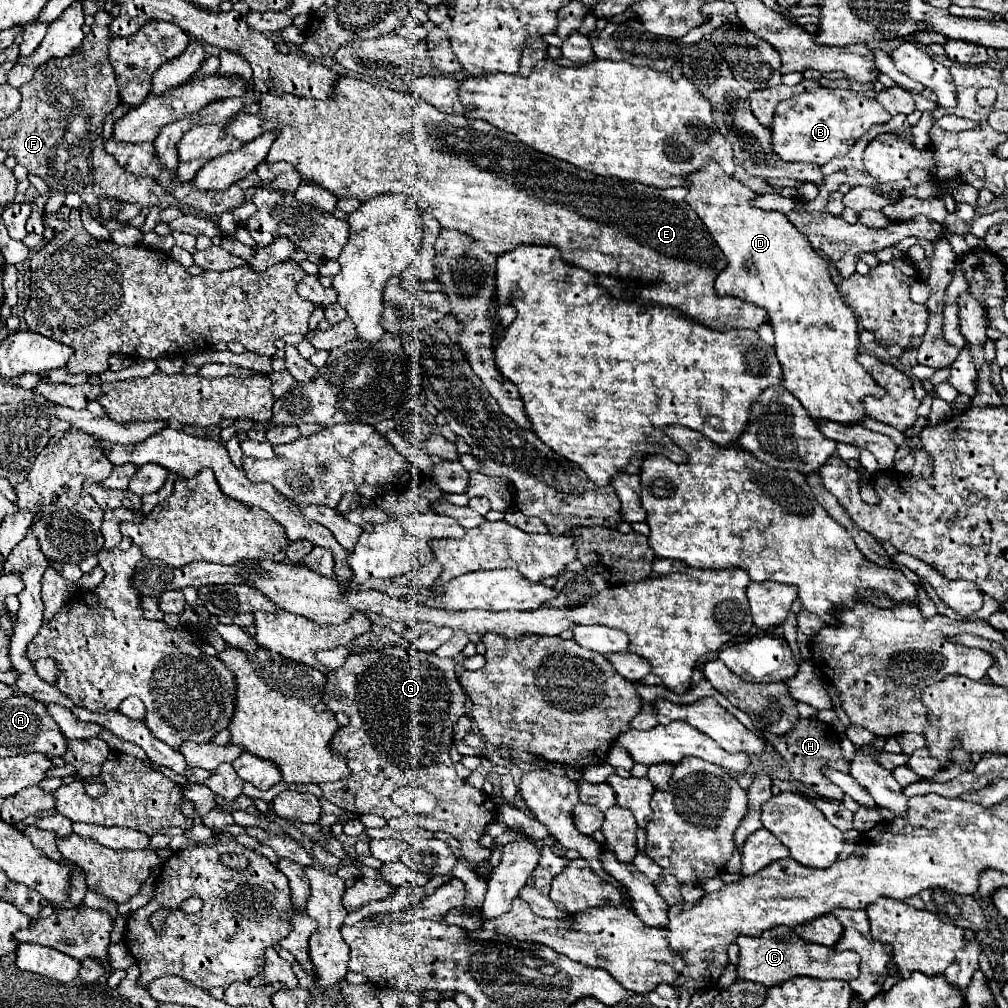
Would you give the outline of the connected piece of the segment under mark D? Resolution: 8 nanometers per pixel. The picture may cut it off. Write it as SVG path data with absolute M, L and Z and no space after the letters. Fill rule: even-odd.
M718 164L702 168L702 172L694 172L694 176L690 176L686 202L706 224L708 232L712 234L712 238L716 240L716 244L728 260L726 268L716 278L716 294L736 296L740 300L758 304L768 312L770 326L776 334L774 350L782 366L782 386L800 400L810 418L826 418L840 424L854 424L858 420L864 420L866 412L860 404L862 398L868 394L884 396L884 390L856 360L856 348L860 348L860 340L854 312L844 304L840 292L830 280L826 260L810 246L808 238L792 226L786 214L756 208L748 202L752 198L754 192L748 186L734 180L732 176L728 176L726 172L722 172Z

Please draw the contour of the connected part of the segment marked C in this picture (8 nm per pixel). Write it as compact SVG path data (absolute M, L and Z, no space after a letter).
M786 926L770 928L758 938L738 936L736 942L740 946L740 958L738 958L738 968L736 968L738 978L764 984L766 988L786 982L794 976L810 976L810 978L820 978L820 980L830 980L830 978L852 980L852 978L858 978L860 974L860 968L858 968L860 960L856 952L838 952L824 944L806 942L794 930Z

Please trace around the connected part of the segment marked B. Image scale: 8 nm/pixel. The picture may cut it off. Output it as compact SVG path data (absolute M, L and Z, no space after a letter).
M828 90L798 94L778 104L774 112L774 152L786 162L828 164L838 154L846 154L872 126L888 120L886 110L870 98L862 98L852 90Z

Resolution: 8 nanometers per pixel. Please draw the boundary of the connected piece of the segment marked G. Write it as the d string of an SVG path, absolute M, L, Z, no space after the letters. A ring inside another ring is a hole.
M384 648L376 652L350 654L340 668L330 670L326 674L322 702L328 706L328 710L346 712L350 716L350 724L340 728L334 736L332 748L346 756L352 776L322 784L320 788L324 798L342 810L356 814L378 814L386 820L406 812L422 830L448 832L460 842L462 858L470 864L470 868L482 878L488 878L492 872L492 864L488 860L490 850L480 844L480 838L496 820L498 808L492 802L492 796L472 788L456 774L448 752L440 752L440 746L450 746L454 722L466 714L466 694L454 668L456 664L452 658L440 658L436 654L418 650L412 652L408 648Z

